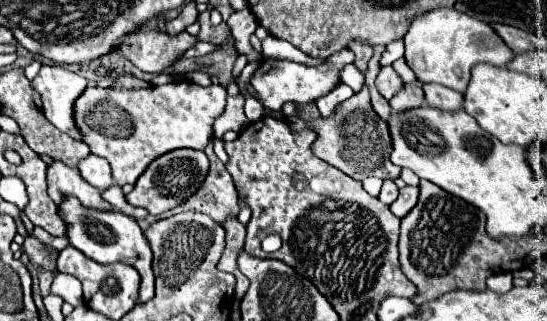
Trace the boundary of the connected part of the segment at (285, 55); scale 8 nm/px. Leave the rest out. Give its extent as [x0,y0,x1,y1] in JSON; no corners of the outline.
[261,35,327,67]

